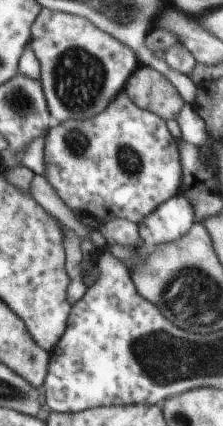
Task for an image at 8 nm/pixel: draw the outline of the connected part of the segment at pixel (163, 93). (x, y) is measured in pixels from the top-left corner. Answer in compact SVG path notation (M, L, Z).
M143 64L128 78L123 92L135 106L168 121L176 120L184 101L165 75Z

